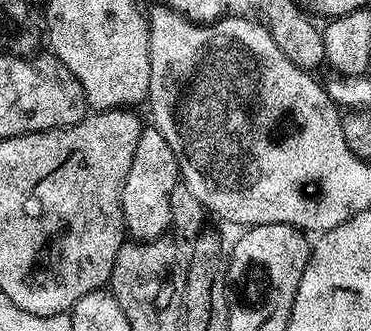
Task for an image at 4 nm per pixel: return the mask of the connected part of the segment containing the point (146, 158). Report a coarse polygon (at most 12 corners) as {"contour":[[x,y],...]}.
{"contour":[[144,126],[123,186],[132,240],[168,234],[177,157]]}

